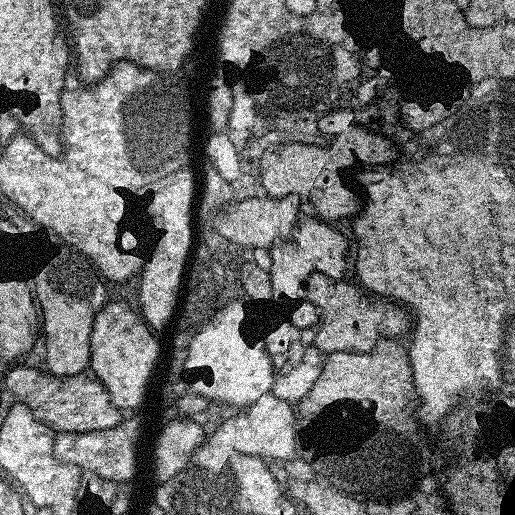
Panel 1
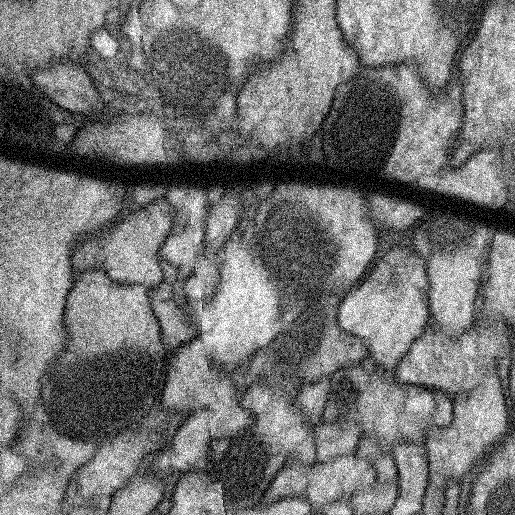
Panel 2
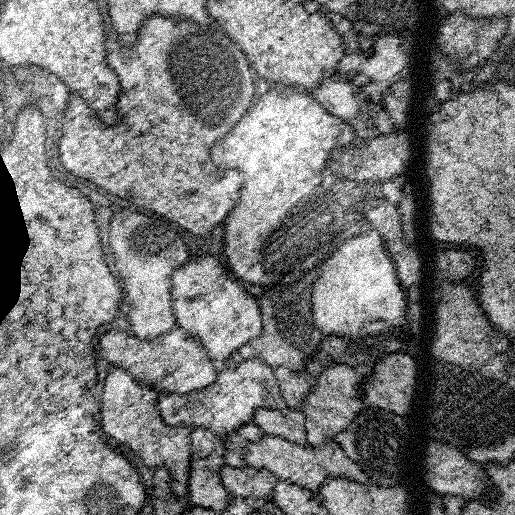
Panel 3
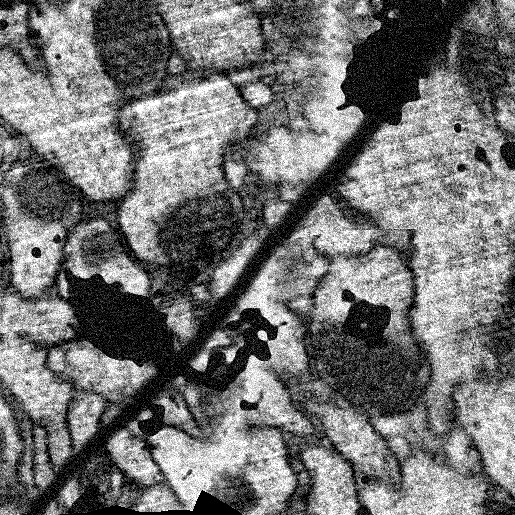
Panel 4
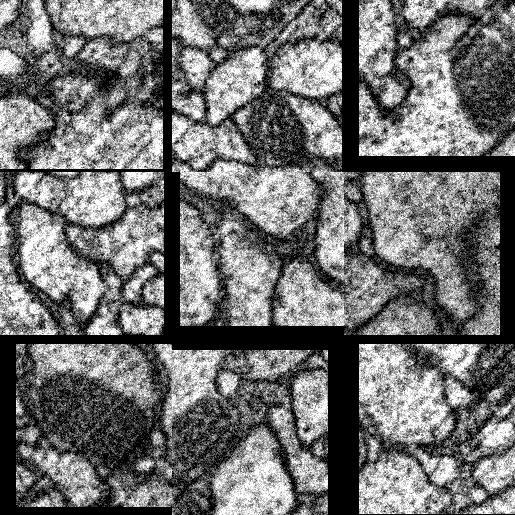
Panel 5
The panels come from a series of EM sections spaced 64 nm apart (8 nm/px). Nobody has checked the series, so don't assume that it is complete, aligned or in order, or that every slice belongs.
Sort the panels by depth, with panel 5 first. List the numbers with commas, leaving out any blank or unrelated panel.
5, 3, 1, 2, 4

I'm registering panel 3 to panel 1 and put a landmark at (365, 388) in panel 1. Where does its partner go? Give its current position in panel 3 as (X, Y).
(444, 340)

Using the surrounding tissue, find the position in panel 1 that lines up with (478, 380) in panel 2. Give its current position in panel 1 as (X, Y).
(29, 422)

